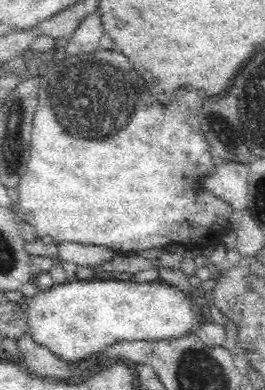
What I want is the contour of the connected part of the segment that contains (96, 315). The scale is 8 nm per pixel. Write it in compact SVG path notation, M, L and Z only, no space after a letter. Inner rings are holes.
M100 279L97 281L67 281L66 283L54 285L51 289L44 292L37 291L33 298L27 298L27 305L23 308L23 313L26 316L26 323L28 326L28 331L31 333L32 339L39 344L39 346L44 346L56 356L61 362L76 363L84 358L87 358L90 354L94 352L103 350L103 348L108 348L111 344L116 342L123 342L124 340L161 340L166 338L177 338L180 336L185 336L192 333L195 324L195 311L191 307L191 299L189 296L185 295L179 288L168 284L163 280L156 280L153 282L136 282L134 280L125 281L117 279Z

